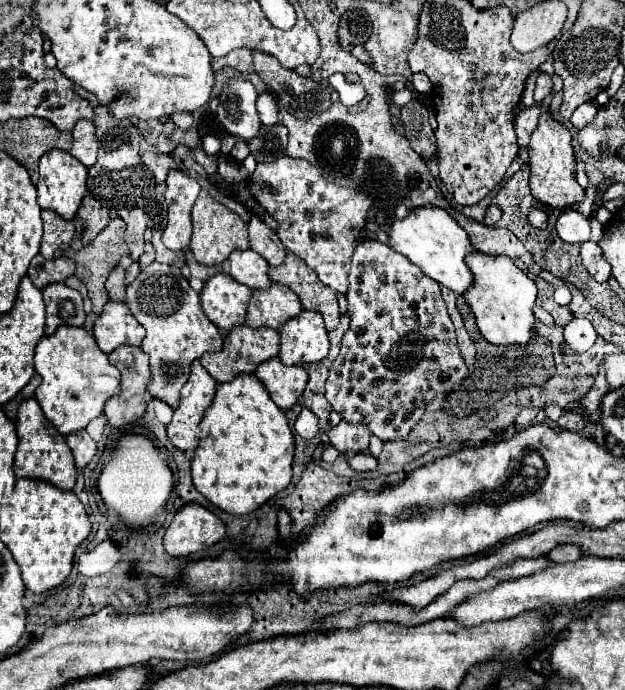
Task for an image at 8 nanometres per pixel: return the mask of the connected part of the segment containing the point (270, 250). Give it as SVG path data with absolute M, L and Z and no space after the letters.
M252 216L248 222L248 230L250 230L250 248L254 252L264 256L270 266L278 266L284 262L286 248L282 246L282 242L278 240L276 232L270 226L266 226L258 216Z

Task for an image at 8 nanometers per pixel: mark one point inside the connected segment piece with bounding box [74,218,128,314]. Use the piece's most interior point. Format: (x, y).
(93, 263)

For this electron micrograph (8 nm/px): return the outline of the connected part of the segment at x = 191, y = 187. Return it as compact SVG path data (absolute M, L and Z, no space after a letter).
M170 170L166 178L166 204L168 204L168 224L162 234L162 242L170 250L186 250L192 236L190 210L200 194L200 184L196 178L182 170Z

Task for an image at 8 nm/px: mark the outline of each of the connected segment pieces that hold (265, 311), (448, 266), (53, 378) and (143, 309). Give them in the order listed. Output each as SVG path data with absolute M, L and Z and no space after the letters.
M272 282L270 288L252 292L246 324L250 328L268 326L278 330L286 320L294 318L300 310L302 310L302 304L298 296L284 284Z
M422 206L412 210L404 220L396 220L390 226L390 244L396 252L404 254L410 262L418 264L424 274L428 274L438 284L446 286L454 294L464 294L468 286L474 286L474 278L470 268L466 266L466 256L476 252L466 230L444 210L438 206Z
M60 326L52 336L44 336L36 346L34 368L42 376L42 384L36 390L36 400L44 416L64 436L84 430L90 420L98 418L108 398L120 390L120 372L108 362L94 336L86 328Z
M152 262L148 268L144 268L138 278L126 288L126 306L146 328L146 336L140 348L150 356L152 380L148 384L148 392L154 398L164 400L168 406L176 408L180 390L188 382L192 360L200 358L204 352L220 350L222 336L202 312L200 296L182 276L180 268L172 264Z

